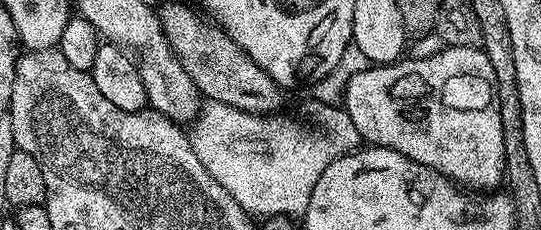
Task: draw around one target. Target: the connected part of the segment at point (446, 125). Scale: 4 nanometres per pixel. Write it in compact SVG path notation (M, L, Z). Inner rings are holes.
M467 45L466 47L445 47L442 52L435 53L429 57L418 57L415 59L397 59L391 63L376 63L366 70L358 71L348 82L345 83L342 90L342 108L348 113L358 127L361 138L365 142L381 149L393 149L398 151L404 157L416 161L420 165L430 167L438 171L444 177L450 177L457 185L469 191L492 191L505 180L504 174L504 149L503 149L503 131L502 127L502 110L496 102L496 76L498 69L490 67L490 59L484 54L483 48Z

